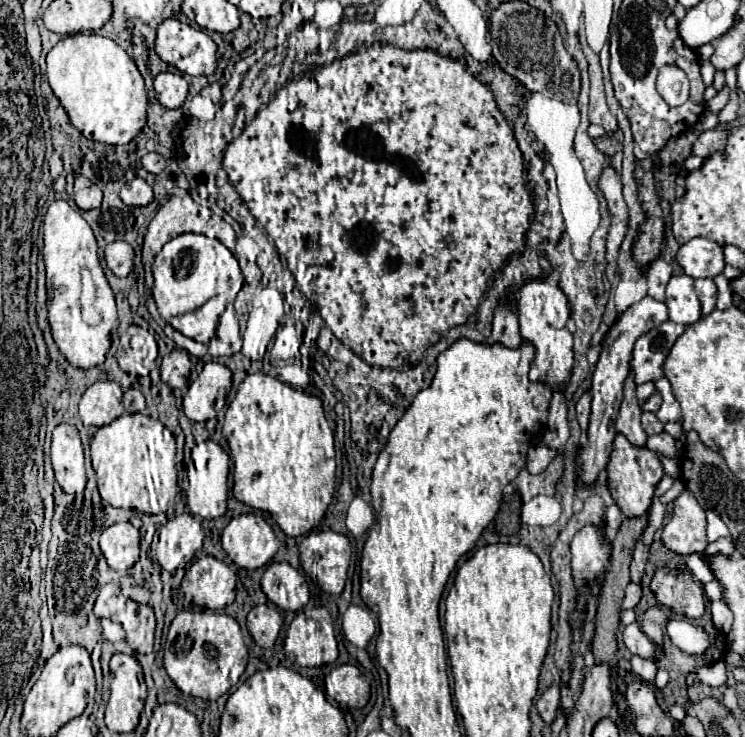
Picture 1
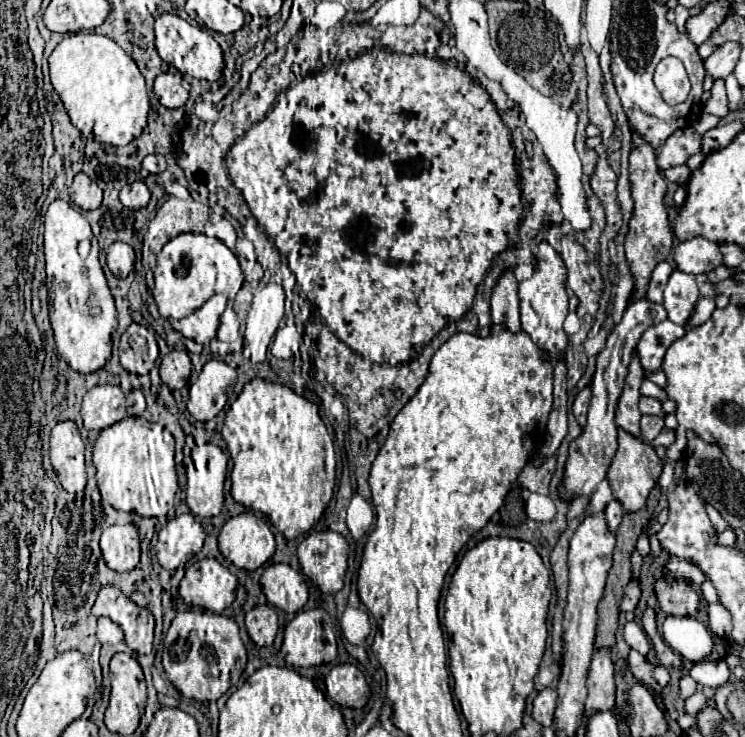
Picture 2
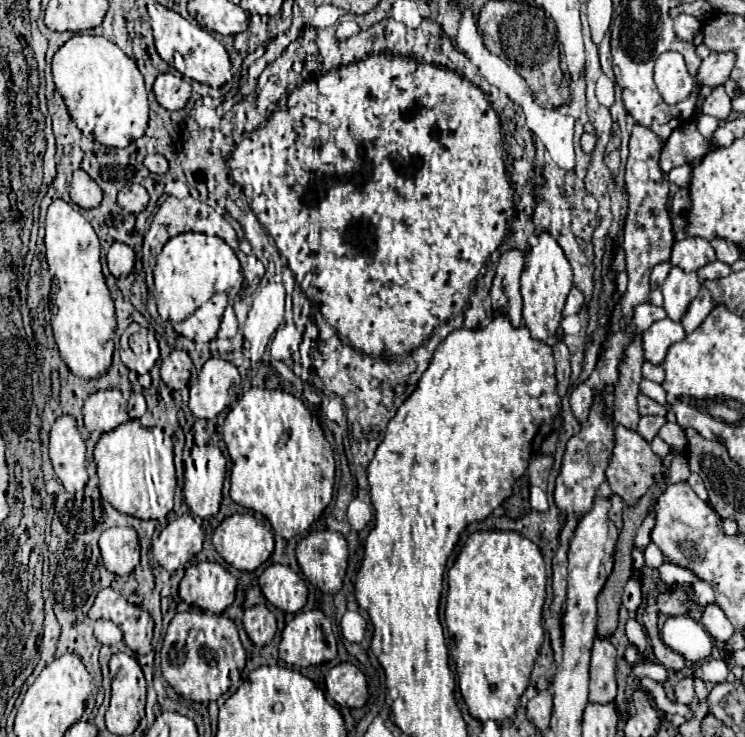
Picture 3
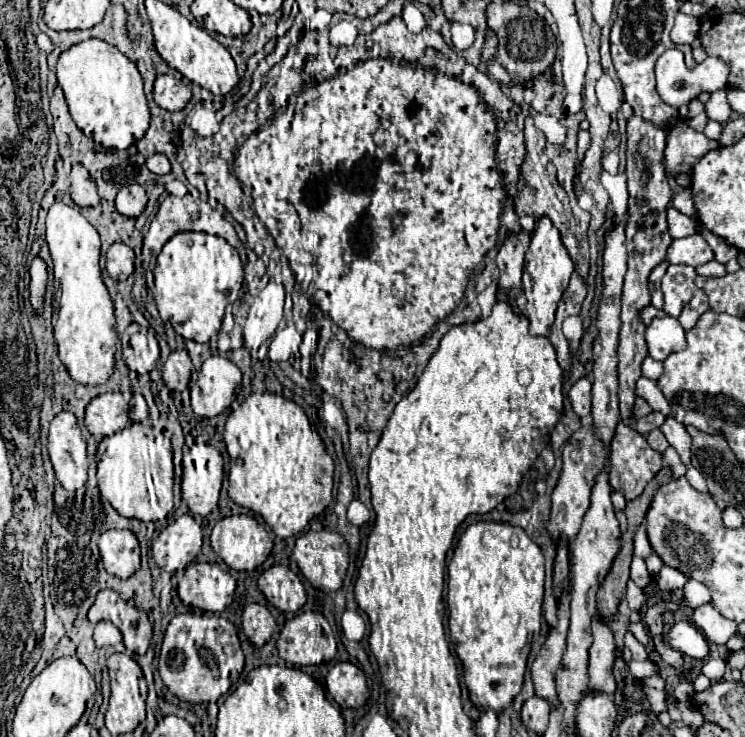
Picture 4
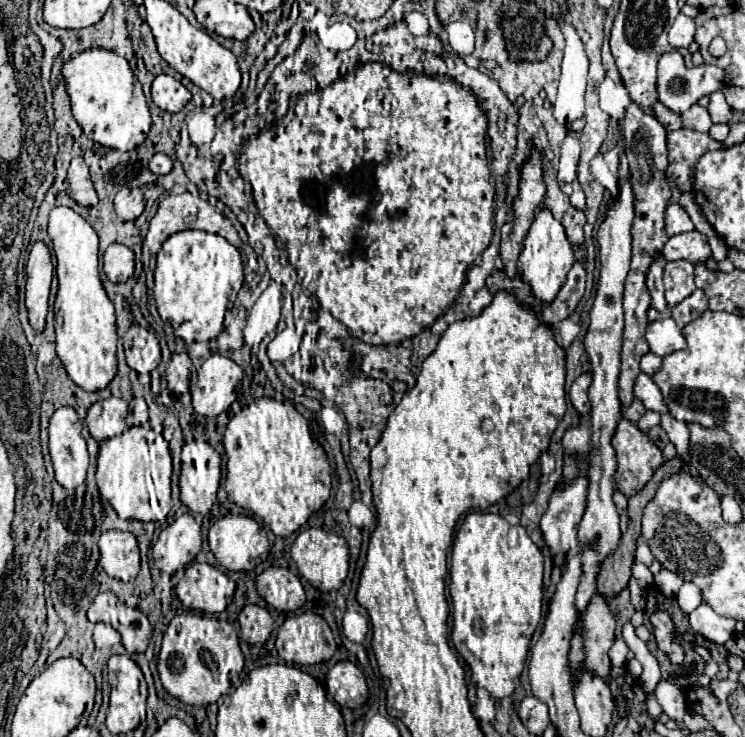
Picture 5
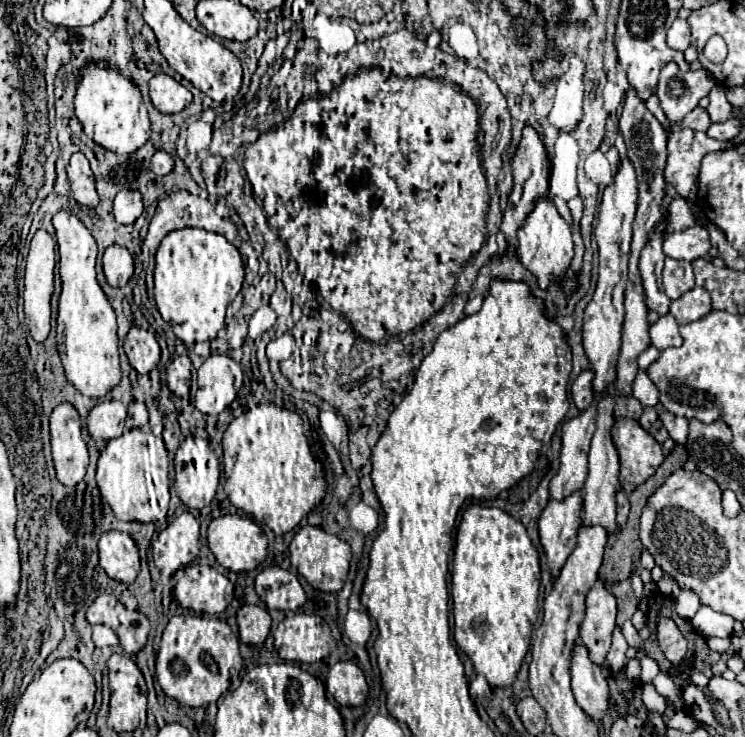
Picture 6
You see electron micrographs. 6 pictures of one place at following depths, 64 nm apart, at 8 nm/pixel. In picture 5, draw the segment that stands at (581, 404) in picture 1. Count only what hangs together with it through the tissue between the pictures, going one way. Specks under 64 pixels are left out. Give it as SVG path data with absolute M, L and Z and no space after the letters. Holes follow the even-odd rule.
M582 374L580 378L574 380L574 384L572 384L570 392L568 392L570 402L572 402L574 408L580 412L580 416L590 414L590 400L588 400L590 382L592 382L592 376L590 376L590 374Z

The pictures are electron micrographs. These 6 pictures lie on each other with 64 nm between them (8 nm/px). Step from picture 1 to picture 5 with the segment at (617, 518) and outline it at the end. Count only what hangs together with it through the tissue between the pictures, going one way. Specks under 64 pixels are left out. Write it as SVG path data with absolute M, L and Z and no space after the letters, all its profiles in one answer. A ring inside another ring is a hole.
M614 492L614 504L616 504L618 514L620 514L620 528L624 530L626 522L628 522L628 518L626 518L626 496L622 492Z

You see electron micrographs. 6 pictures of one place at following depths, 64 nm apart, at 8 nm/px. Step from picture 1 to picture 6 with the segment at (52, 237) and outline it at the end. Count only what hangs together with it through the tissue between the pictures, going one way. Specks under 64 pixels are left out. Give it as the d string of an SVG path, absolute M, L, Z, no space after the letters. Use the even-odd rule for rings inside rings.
M60 210L52 218L56 230L56 242L60 252L60 278L62 294L58 300L58 318L56 318L56 340L66 378L80 390L84 396L100 398L106 396L120 380L120 362L118 362L118 336L116 336L116 314L110 306L104 290L96 280L96 240L84 222Z

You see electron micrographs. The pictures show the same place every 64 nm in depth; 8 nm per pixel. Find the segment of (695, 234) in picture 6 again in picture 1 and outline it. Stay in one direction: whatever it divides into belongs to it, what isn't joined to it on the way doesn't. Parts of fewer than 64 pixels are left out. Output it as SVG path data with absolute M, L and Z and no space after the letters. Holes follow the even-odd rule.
M694 238L680 246L676 254L678 264L690 278L716 278L724 272L724 252L708 238Z

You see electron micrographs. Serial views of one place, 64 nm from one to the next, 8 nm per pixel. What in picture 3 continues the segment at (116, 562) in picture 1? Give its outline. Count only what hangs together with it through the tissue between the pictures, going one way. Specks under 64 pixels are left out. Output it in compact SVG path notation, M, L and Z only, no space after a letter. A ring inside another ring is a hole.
M114 526L102 532L100 552L104 566L114 574L130 574L140 564L138 536L132 526Z

